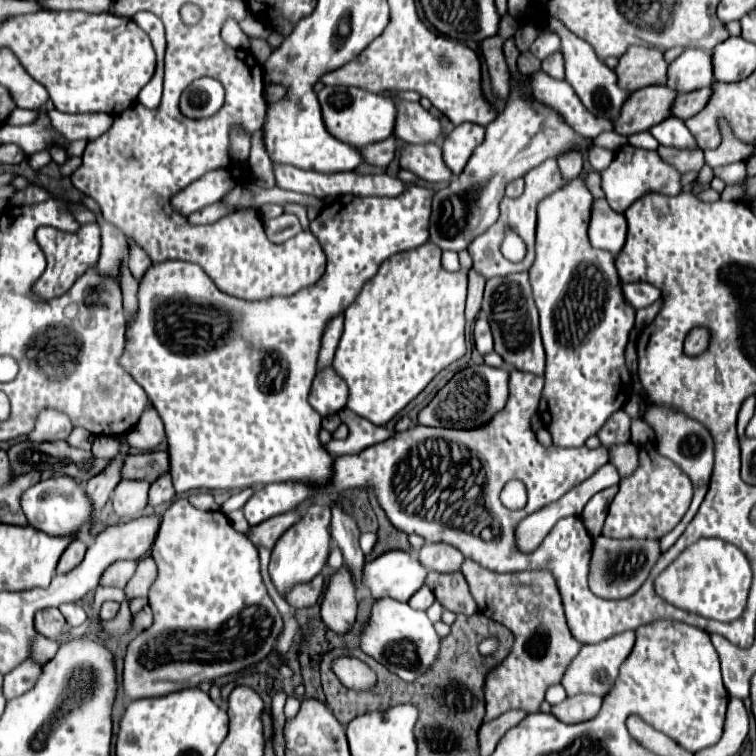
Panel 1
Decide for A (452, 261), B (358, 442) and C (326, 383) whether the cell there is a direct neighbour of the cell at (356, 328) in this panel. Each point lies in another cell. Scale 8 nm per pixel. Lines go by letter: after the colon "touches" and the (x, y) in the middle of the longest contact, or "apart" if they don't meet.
A: touches (444, 267)
B: touches (364, 417)
C: touches (345, 383)

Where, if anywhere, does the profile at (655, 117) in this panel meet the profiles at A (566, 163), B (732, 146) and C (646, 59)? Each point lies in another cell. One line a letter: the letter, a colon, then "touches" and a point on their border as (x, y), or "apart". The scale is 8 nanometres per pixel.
A: apart
B: apart
C: touches (647, 86)

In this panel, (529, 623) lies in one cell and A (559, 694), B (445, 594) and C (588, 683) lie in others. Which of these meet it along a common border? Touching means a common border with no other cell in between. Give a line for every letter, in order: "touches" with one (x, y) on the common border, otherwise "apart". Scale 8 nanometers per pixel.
A: touches (548, 687)
B: touches (469, 590)
C: touches (570, 662)

